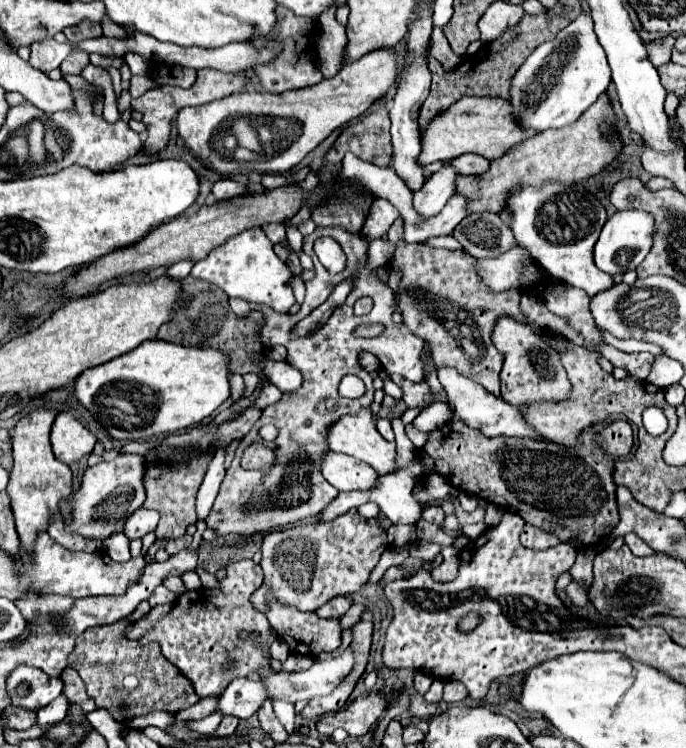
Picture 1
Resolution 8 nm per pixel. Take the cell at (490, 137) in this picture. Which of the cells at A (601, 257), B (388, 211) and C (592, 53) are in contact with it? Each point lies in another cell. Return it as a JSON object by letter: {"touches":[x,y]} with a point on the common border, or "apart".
{"A":"apart","B":"apart","C":{"touches":[515,120]}}

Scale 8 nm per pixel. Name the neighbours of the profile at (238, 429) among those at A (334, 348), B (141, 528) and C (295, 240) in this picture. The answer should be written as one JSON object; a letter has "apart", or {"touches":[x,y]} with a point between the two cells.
{"A":{"touches":[252,425]},"B":{"touches":[158,515]},"C":"apart"}

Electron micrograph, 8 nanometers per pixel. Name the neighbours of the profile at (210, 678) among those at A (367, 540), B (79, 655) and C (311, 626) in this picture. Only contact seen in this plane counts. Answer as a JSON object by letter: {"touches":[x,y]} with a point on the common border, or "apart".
{"A":{"touches":[255,590]},"B":{"touches":[173,664]},"C":{"touches":[269,623]}}

